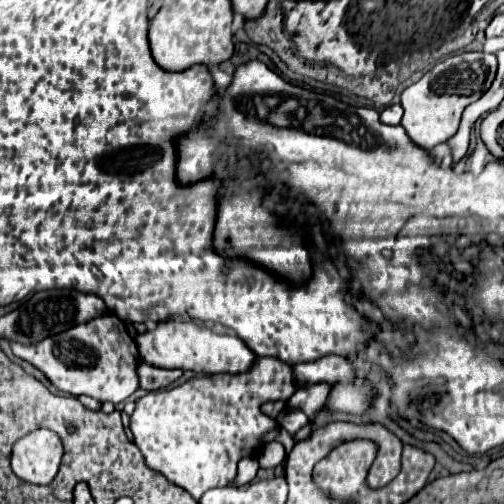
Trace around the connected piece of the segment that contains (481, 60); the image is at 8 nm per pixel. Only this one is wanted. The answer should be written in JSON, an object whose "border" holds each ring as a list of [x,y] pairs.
{"border":[[[464,52],[448,56],[446,60],[438,62],[432,70],[428,70],[418,82],[404,88],[400,96],[400,104],[404,108],[402,126],[410,140],[424,148],[432,150],[434,146],[448,140],[448,136],[456,134],[456,128],[460,124],[462,110],[478,100],[484,90],[492,84],[496,74],[496,56],[486,52]]]}

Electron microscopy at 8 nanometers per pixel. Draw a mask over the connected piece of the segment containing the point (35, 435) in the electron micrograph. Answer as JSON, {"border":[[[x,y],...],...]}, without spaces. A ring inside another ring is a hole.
{"border":[[[36,430],[20,438],[10,456],[12,472],[28,484],[48,484],[58,472],[62,444],[56,432]]]}

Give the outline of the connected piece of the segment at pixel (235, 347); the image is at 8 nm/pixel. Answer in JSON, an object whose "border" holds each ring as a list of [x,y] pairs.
{"border":[[[174,319],[158,322],[154,330],[136,336],[140,358],[158,368],[180,368],[198,374],[242,374],[248,372],[256,360],[256,354],[220,323],[199,326],[192,319]]]}

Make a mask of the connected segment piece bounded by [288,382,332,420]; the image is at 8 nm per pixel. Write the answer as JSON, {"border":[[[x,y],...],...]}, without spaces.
{"border":[[[318,382],[318,384],[310,384],[304,390],[296,390],[290,400],[288,406],[302,410],[310,420],[316,418],[316,414],[324,408],[328,396],[332,392],[332,384],[328,382]]]}

